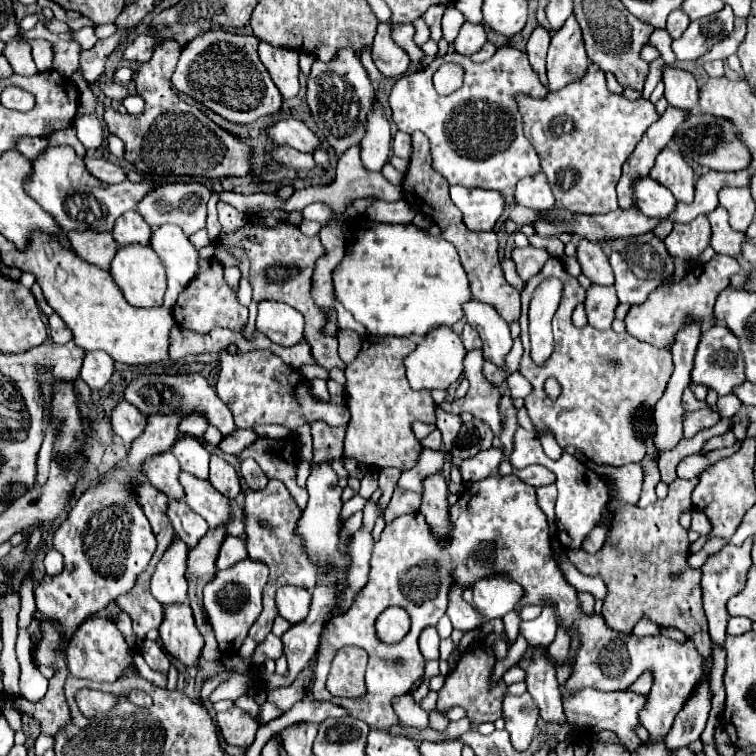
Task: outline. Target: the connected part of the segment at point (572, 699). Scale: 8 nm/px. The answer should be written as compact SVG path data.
M586 687L586 689L580 689L576 693L572 693L570 697L564 697L562 695L562 707L564 707L564 715L568 719L568 723L578 729L578 731L584 731L584 729L592 729L592 731L612 731L616 733L616 737L620 739L620 743L628 749L628 751L634 751L636 747L640 747L640 739L636 737L634 733L634 727L640 725L638 721L638 713L640 713L640 707L644 707L646 703L646 697L644 695L636 695L632 691L620 691L620 693L604 693L604 691L598 691L598 689L592 689L592 687Z

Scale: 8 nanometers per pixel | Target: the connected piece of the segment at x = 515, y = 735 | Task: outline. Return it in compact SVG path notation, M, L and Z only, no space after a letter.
M506 693L502 701L502 717L506 721L506 731L510 733L514 749L526 751L536 735L540 721L534 699L528 693L524 693L522 697L514 697Z

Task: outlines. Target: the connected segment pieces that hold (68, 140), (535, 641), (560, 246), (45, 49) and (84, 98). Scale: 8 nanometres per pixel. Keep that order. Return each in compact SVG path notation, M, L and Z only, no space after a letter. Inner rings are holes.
M74 125L68 127L68 129L64 129L64 131L56 131L54 135L50 135L50 137L48 137L48 143L50 143L52 147L56 147L56 145L70 145L70 147L76 151L78 157L84 157L84 155L86 155L84 145L82 145L82 143L78 141L78 137L76 137Z
M542 607L540 617L534 621L522 621L520 623L520 635L528 641L528 647L540 647L548 649L548 645L556 637L556 619L552 607Z
M538 235L528 238L530 245L546 249L552 257L564 257L564 243L560 239L538 239Z
M44 39L26 41L32 45L32 55L34 55L34 63L38 67L38 71L48 71L52 69L52 45Z
M78 71L72 75L72 81L78 85L78 91L80 91L78 113L76 113L76 117L82 117L82 115L88 115L88 113L94 113L94 111L96 111L96 105L98 105L98 97L96 97L94 91L90 89L88 81L82 79L82 75L80 75Z

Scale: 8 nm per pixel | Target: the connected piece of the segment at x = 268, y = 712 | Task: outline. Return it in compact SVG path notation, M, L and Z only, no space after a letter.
M266 702L260 706L260 723L264 725L276 718L279 718L283 713L274 704Z

